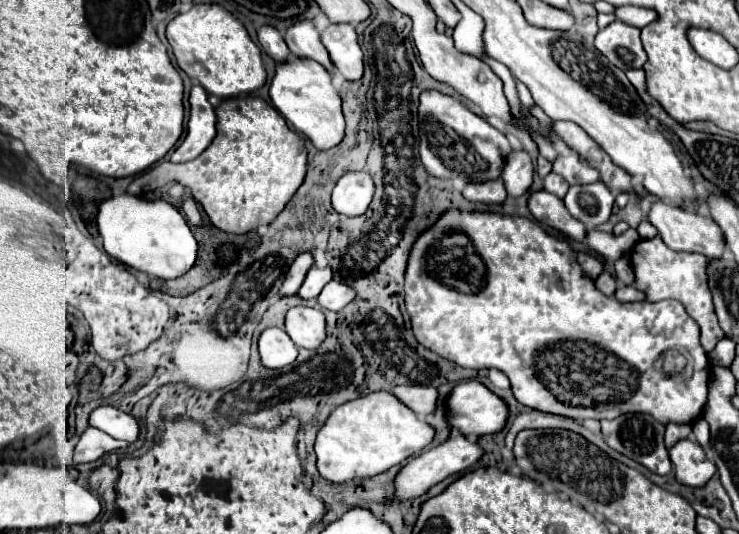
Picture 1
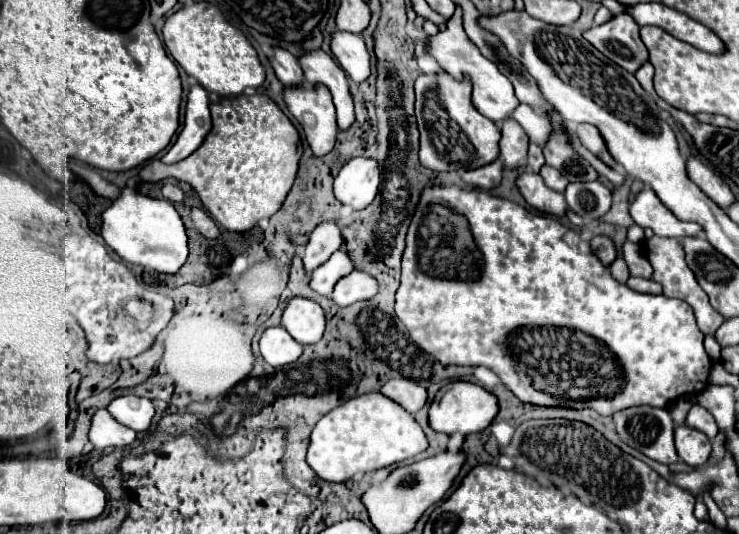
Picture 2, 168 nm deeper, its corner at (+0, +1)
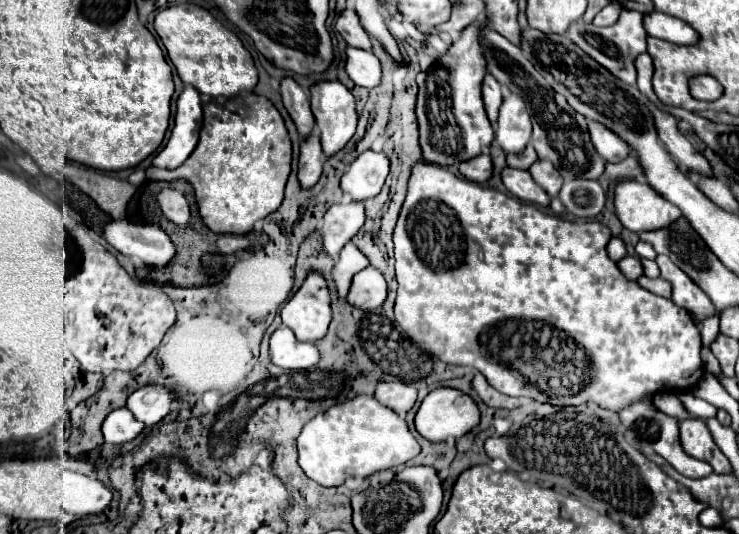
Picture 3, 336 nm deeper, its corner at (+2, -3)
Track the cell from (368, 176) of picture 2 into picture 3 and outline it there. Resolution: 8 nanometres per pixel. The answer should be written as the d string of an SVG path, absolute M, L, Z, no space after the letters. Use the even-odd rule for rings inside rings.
M371 150L363 152L351 162L349 170L341 176L341 190L351 196L351 200L365 202L375 198L389 174L389 160L385 154L375 154Z

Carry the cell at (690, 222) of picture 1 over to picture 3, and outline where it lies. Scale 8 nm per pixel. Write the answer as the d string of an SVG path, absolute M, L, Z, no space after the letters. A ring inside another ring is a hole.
M623 180L615 188L615 210L631 232L669 228L681 218L681 210L661 198L653 188L635 180Z

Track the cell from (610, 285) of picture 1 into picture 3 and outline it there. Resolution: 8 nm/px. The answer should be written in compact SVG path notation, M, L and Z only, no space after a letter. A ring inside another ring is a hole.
M625 256L623 260L617 262L617 266L627 280L637 280L643 274L643 268L641 268L641 262L637 260L637 256Z

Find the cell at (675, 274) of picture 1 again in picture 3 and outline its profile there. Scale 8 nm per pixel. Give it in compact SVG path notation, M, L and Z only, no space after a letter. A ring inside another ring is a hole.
M659 254L659 256L655 258L655 262L659 264L661 278L667 280L667 282L671 282L671 286L673 286L673 296L671 296L671 300L673 300L677 306L689 310L699 322L703 322L705 318L717 314L715 306L711 304L711 300L707 298L707 294L705 294L699 286L695 286L693 280L691 280L681 268L677 268L677 266L671 262L669 256Z

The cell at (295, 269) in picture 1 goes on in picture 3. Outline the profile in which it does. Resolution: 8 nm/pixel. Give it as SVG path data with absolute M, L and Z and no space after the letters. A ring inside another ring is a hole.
M349 202L349 204L335 204L331 206L319 228L323 236L323 252L327 256L335 256L341 248L359 232L365 222L365 206L363 202Z

